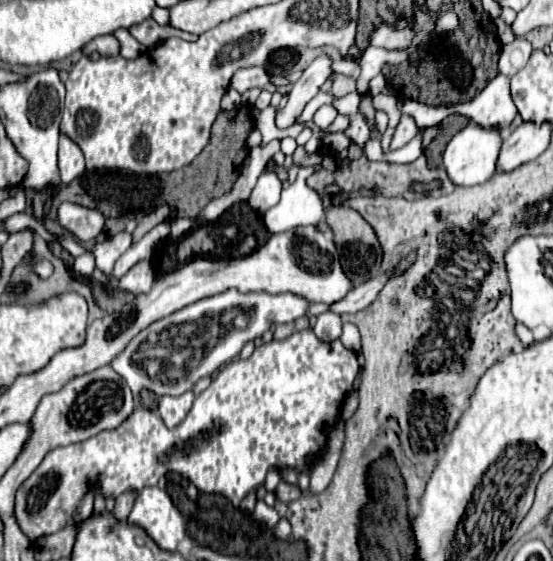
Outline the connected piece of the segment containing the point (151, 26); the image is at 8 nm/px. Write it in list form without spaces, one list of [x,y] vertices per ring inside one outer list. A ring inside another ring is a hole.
[[[146,19],[146,21],[138,23],[138,27],[130,27],[130,35],[138,43],[142,43],[144,47],[154,47],[158,41],[164,41],[168,37],[182,37],[186,41],[196,39],[196,35],[192,35],[192,33],[180,31],[180,29],[172,27],[172,25],[160,25],[154,19]]]

